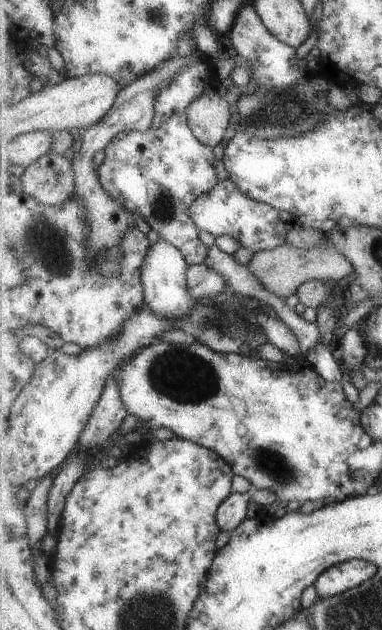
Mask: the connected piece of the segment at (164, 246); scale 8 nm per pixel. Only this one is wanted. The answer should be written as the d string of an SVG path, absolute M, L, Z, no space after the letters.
M159 239L147 252L142 278L144 279L144 303L156 314L176 322L185 319L196 306L196 297L189 293L187 280L189 263L183 252L171 242Z

